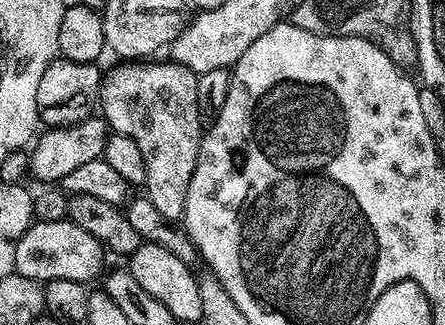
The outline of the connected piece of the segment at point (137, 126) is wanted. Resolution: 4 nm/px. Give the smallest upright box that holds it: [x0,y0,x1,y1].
[99,61,203,220]

